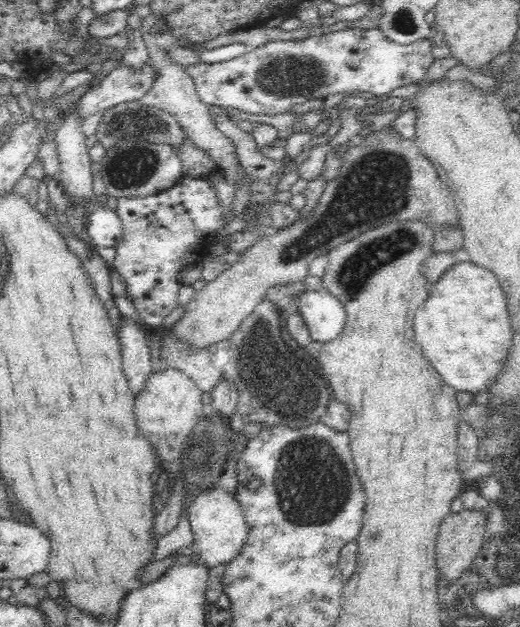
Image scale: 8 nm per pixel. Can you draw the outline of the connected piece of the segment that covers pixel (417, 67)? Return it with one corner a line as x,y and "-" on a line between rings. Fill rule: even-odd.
378,28
340,30
322,36
312,36
304,40
288,40
287,42
268,42
242,56
208,64
198,61
194,66
184,67
184,73
194,81
196,93
207,105
236,108
248,114
280,114
290,112
295,104
311,98
324,99
328,95
349,92
372,94
373,98
388,95
396,88
420,83
434,61
432,43
429,39
419,39
410,45
400,45
386,39

